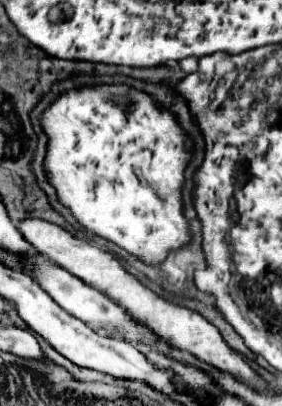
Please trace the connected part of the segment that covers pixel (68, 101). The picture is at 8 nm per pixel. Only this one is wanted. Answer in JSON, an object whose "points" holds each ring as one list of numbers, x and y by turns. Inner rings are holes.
{"points":[[126,85,84,87,60,95,42,115,42,125,50,139,46,155,48,179,82,227,128,253,136,253,148,265,160,265,170,249,178,249,190,241,188,221,182,215,182,187,193,144,170,111,160,111,144,91]]}

